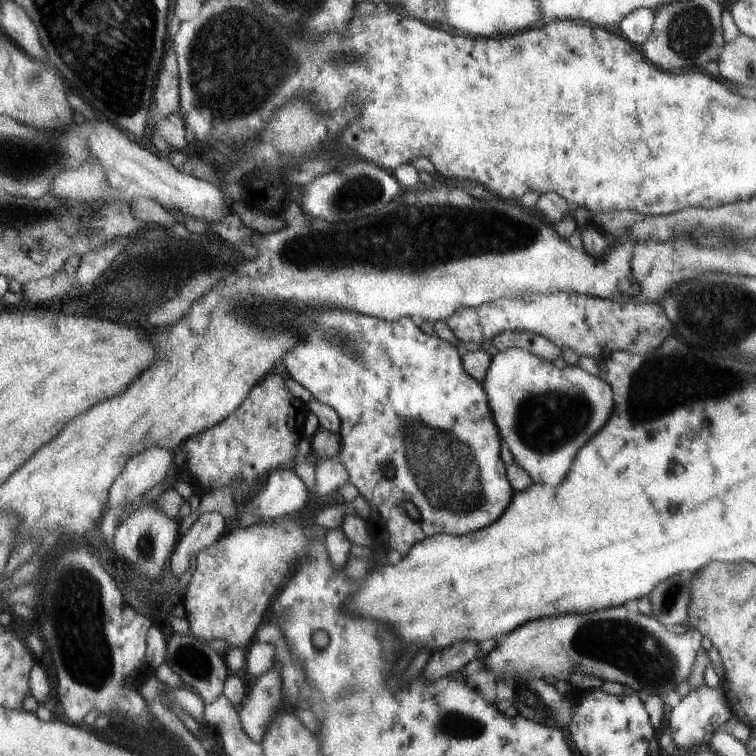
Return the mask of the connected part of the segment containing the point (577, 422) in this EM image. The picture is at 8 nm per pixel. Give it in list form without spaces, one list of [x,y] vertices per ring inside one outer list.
[[[518,347],[491,357],[481,385],[498,434],[508,444],[514,462],[528,472],[534,482],[550,486],[558,486],[558,482],[564,480],[576,452],[606,424],[614,408],[610,385],[600,377],[588,374],[578,365],[568,365],[559,370],[554,363]]]

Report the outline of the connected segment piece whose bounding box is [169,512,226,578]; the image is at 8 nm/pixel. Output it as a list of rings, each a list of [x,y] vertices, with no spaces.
[[[220,513],[198,515],[169,556],[172,574],[180,578],[190,568],[192,556],[197,556],[202,549],[208,548],[223,535],[224,526],[226,520]]]

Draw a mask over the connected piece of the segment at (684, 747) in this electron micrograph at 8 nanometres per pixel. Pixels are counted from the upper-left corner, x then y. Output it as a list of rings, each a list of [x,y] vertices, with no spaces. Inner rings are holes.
[[[704,684],[696,691],[689,692],[677,706],[671,710],[668,718],[670,734],[673,742],[676,743],[679,750],[684,753],[692,753],[704,742],[704,736],[714,734],[732,717],[730,704],[726,704],[725,695],[722,690],[716,690],[714,687],[708,687]]]

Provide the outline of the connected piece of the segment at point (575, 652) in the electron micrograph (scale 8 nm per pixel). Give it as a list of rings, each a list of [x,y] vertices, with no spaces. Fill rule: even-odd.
[[[626,605],[620,608],[608,608],[608,610],[596,610],[590,614],[572,614],[572,616],[554,616],[554,618],[542,618],[528,622],[520,628],[516,628],[512,634],[508,634],[494,652],[490,652],[485,658],[487,667],[493,671],[496,681],[500,677],[508,675],[544,678],[552,675],[564,677],[572,672],[596,676],[602,682],[610,680],[622,684],[626,690],[637,693],[645,692],[658,695],[662,700],[665,696],[673,693],[681,684],[688,682],[696,654],[692,646],[688,644],[686,630],[678,634],[672,628],[663,625],[656,617],[644,613],[631,611]]]

